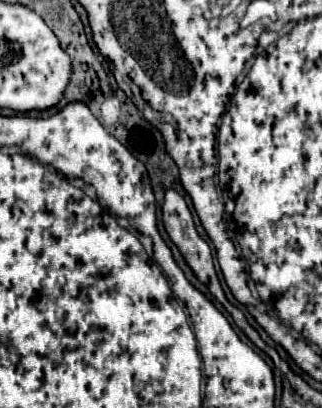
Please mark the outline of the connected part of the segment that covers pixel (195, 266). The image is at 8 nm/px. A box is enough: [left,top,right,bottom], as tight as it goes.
[163,190,281,366]

